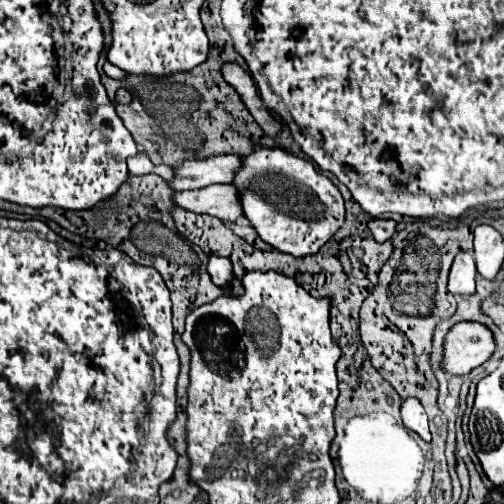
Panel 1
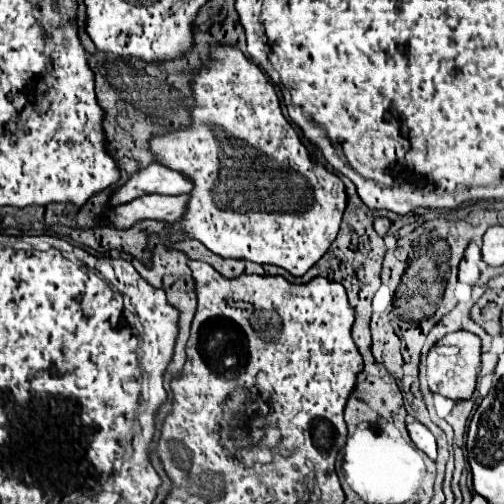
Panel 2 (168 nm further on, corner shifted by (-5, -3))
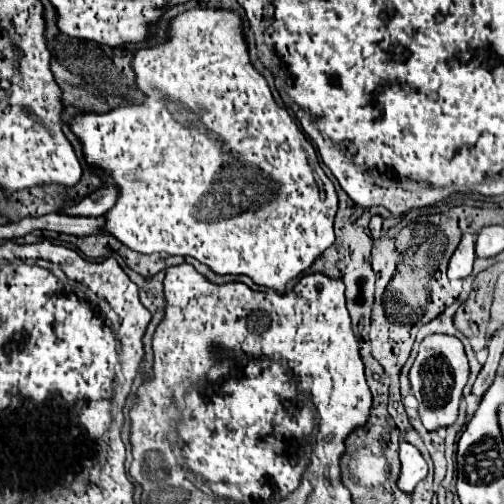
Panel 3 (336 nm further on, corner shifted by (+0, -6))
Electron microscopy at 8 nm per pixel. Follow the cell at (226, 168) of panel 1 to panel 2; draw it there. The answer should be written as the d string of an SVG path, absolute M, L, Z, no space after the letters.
M148 164L146 168L136 170L130 180L118 188L112 198L108 200L108 206L120 206L128 204L144 194L186 194L190 192L192 186L180 176L178 172L168 172L168 168L160 168L160 164Z

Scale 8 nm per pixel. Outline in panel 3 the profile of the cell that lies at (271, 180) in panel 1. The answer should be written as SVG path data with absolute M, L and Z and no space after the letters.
M191 9L183 15L177 15L171 21L169 29L169 41L159 47L141 49L135 53L133 69L137 73L137 87L147 95L147 101L143 105L127 105L109 111L107 115L81 115L71 121L73 133L83 143L83 153L87 157L87 163L109 171L111 181L119 185L119 199L117 205L107 211L107 225L105 231L117 237L123 245L127 245L133 251L139 253L169 253L169 255L191 255L199 259L201 263L209 265L219 275L249 275L257 285L265 285L275 289L277 293L285 293L287 285L297 279L305 269L313 265L313 261L333 245L333 219L337 213L337 193L331 183L331 179L323 173L317 153L311 145L311 141L303 135L303 131L295 125L291 115L279 107L269 91L267 81L259 71L253 69L249 63L248 47L243 41L241 33L241 19L237 13L231 11L217 11L217 9Z

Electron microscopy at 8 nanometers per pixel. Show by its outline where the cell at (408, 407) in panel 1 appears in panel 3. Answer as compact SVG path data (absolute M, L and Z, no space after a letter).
M401 441L399 447L399 457L401 457L401 475L399 475L399 489L411 493L415 489L415 485L427 477L427 461L425 457L419 453L419 449L415 445L411 445L409 441Z

